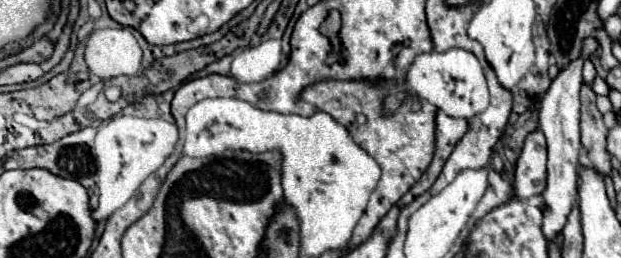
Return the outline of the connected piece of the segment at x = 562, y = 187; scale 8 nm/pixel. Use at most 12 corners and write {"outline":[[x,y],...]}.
{"outline":[[583,40],[541,100],[547,138],[543,236],[553,242],[577,204]]}

